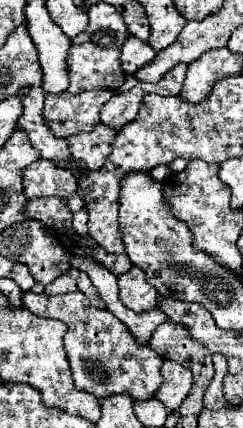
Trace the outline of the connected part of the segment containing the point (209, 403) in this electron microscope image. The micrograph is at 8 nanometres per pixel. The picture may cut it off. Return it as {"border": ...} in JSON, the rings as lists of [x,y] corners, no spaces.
{"border":[[[214,355],[214,367],[216,367],[216,375],[212,379],[212,383],[208,385],[206,393],[204,393],[204,407],[206,409],[218,410],[227,405],[224,398],[222,381],[224,373],[226,373],[226,359],[222,355]]]}

